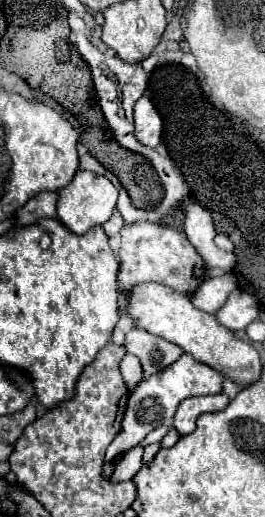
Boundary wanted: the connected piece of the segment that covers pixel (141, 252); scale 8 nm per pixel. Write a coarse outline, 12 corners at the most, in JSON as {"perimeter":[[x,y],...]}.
{"perimeter":[[141,220],[119,248],[123,312],[143,282],[191,296],[205,264],[185,232]]}

